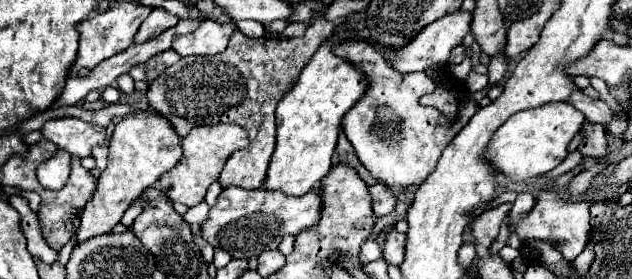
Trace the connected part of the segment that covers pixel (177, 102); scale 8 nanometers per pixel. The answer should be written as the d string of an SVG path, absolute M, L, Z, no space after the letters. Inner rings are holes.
M315 18L299 38L247 38L243 32L235 30L225 52L215 56L187 56L159 74L147 90L149 106L165 116L181 138L185 138L195 122L205 124L205 108L209 122L233 122L245 128L249 144L245 150L229 156L219 182L223 188L261 188L275 148L277 102L319 46L333 36L333 30L335 24L323 18Z

